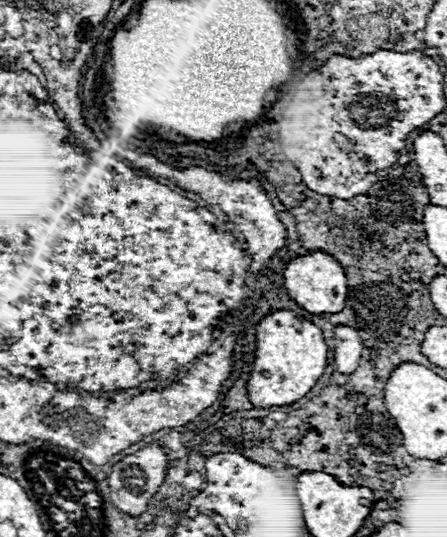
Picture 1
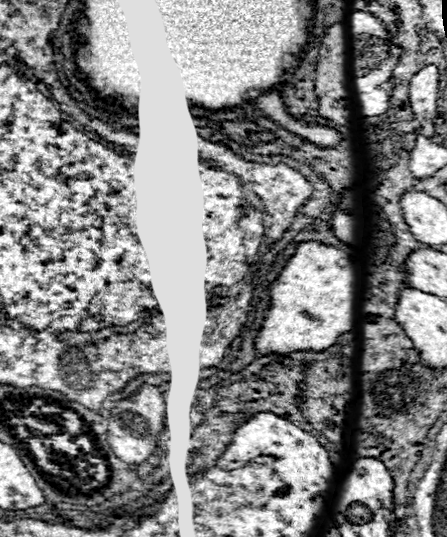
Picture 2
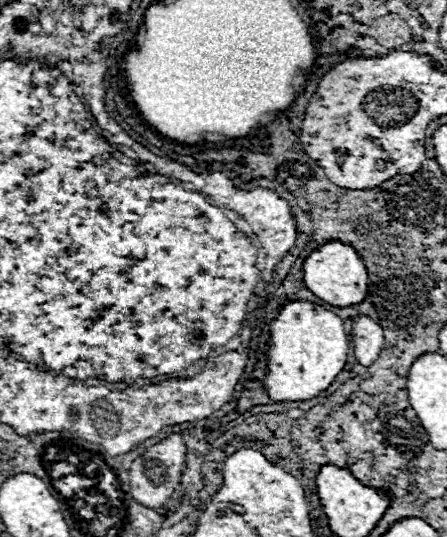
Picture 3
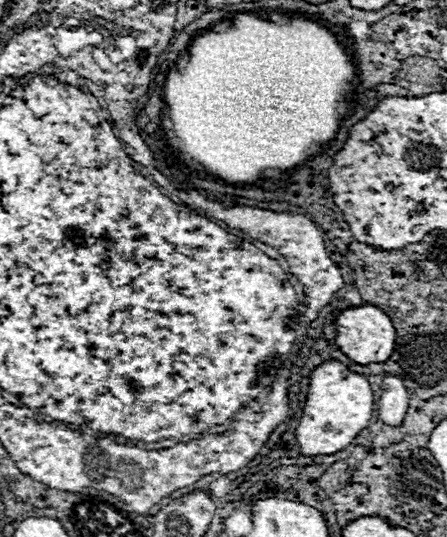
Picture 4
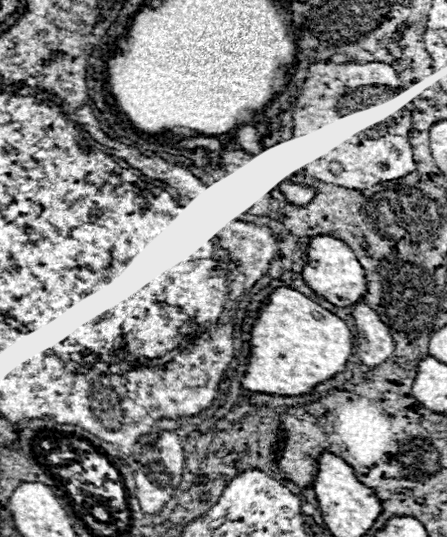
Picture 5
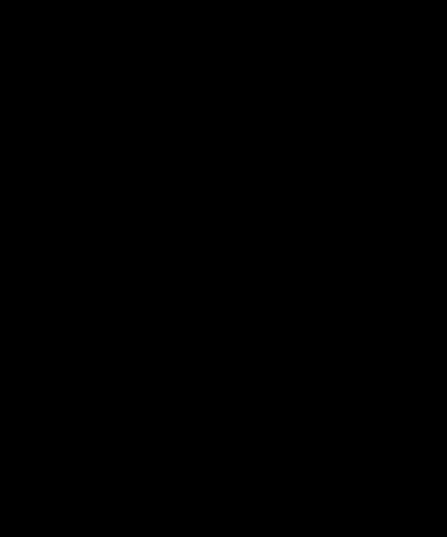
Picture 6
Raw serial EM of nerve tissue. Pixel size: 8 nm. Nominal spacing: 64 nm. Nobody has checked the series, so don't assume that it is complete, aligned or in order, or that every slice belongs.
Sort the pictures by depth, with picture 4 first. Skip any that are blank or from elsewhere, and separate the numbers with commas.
4, 1, 3, 2, 5

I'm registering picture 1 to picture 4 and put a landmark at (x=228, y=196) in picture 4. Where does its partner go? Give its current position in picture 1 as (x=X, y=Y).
(x=181, y=153)

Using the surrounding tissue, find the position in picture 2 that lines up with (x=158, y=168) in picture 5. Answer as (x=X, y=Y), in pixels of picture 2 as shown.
(x=130, y=149)

